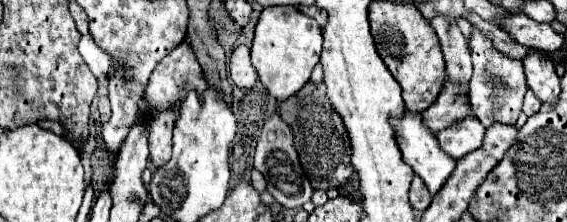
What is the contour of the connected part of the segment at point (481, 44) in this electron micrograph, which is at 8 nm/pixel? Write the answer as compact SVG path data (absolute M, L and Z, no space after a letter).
M472 28L472 40L470 40L470 54L474 62L474 74L470 80L470 106L472 114L490 128L492 124L516 124L520 112L522 112L522 100L528 90L524 68L520 60L512 60L508 56L502 56L498 50L494 50L492 42L484 38L484 34L478 28Z

